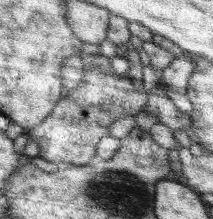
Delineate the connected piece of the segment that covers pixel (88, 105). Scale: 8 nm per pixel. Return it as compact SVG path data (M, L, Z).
M82 54L81 58L84 77L82 84L72 90L75 96L64 94L41 124L26 131L29 140L39 145L38 157L57 166L91 164L99 140L110 136L108 127L121 118L137 115L145 102L145 92L141 92L141 86L126 74L116 74L108 57L101 54Z

